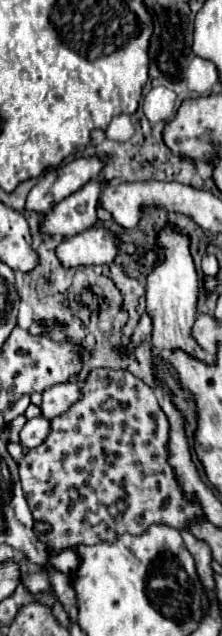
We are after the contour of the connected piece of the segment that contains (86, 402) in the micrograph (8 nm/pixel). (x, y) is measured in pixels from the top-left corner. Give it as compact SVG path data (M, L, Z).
M94 369L88 379L86 379L86 385L84 385L84 397L74 403L66 413L58 415L52 419L50 423L50 435L48 439L36 447L36 449L30 449L30 453L24 455L24 459L20 461L20 479L22 479L22 491L24 491L24 497L30 505L30 511L32 511L32 517L36 521L46 521L50 523L50 531L46 535L46 541L50 547L54 547L56 551L60 549L72 549L76 547L78 543L86 543L86 545L92 545L92 543L100 543L100 541L116 541L116 537L120 537L122 533L144 533L148 525L152 523L166 523L170 527L176 527L176 529L184 529L188 525L188 521L192 519L198 519L202 515L200 507L186 501L184 499L184 493L180 491L176 479L174 479L174 471L172 467L168 465L166 461L166 443L168 443L168 419L164 415L164 411L160 409L158 405L158 399L154 395L154 389L148 387L142 379L134 377L130 371L114 371L114 369Z

